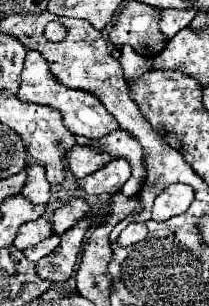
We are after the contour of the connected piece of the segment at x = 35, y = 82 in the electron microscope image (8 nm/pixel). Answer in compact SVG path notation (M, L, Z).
M34 50L28 52L26 62L24 62L22 84L20 84L20 90L18 90L18 100L22 100L22 102L34 102L34 104L44 104L44 106L52 106L52 108L60 108L60 112L64 114L66 128L72 134L86 136L90 140L102 138L102 136L114 132L116 128L120 128L116 124L114 116L100 102L96 102L92 94L64 88L58 80L54 80L54 76L48 70L48 62L40 56L40 52L34 52Z

